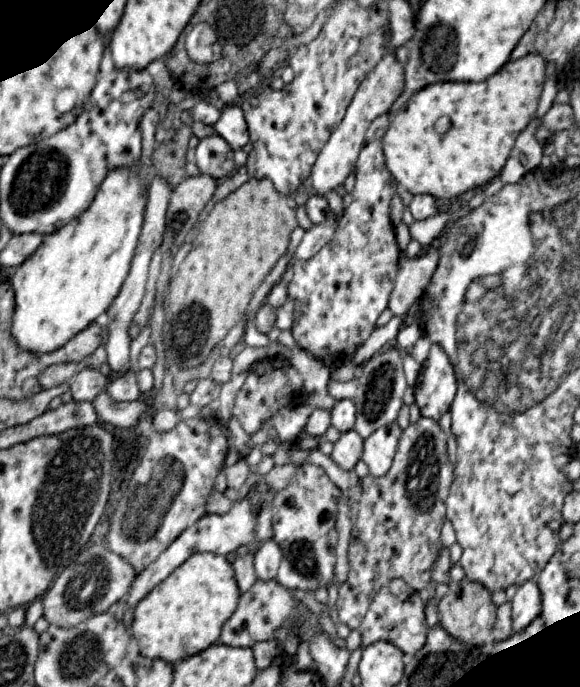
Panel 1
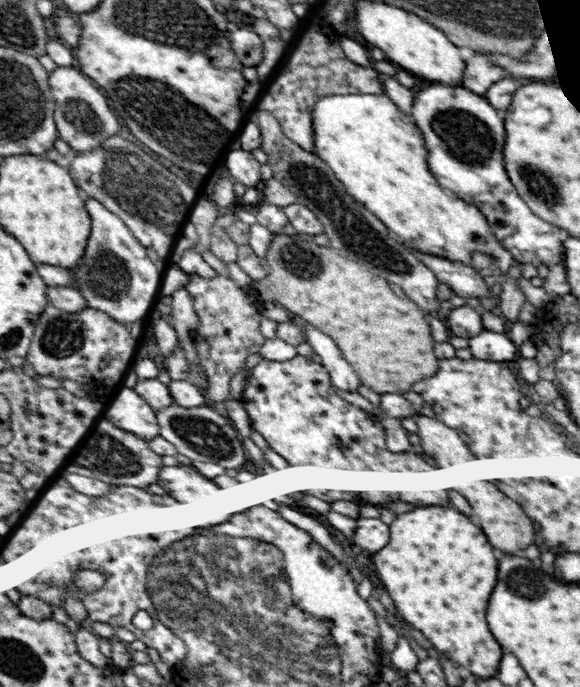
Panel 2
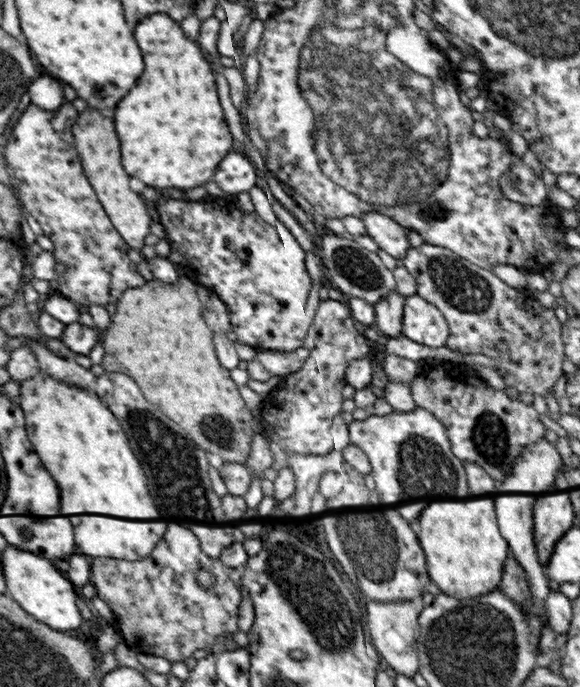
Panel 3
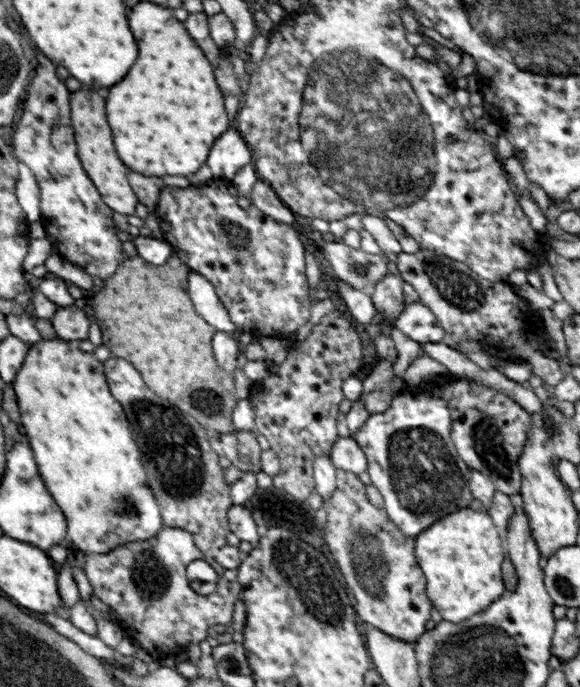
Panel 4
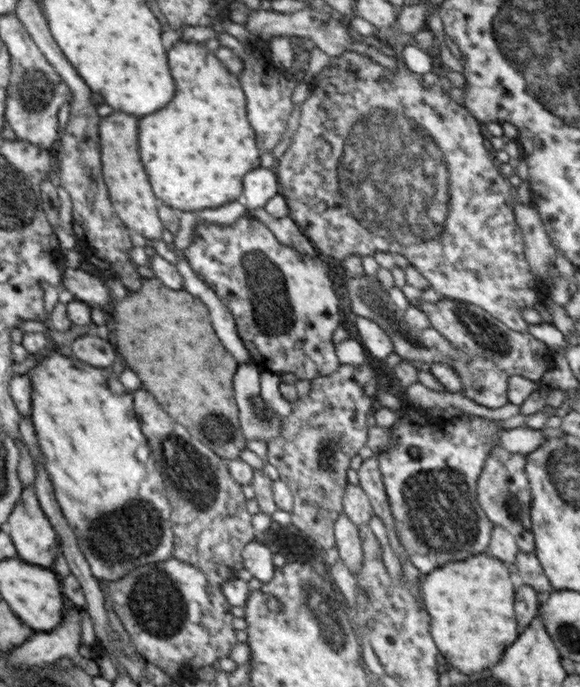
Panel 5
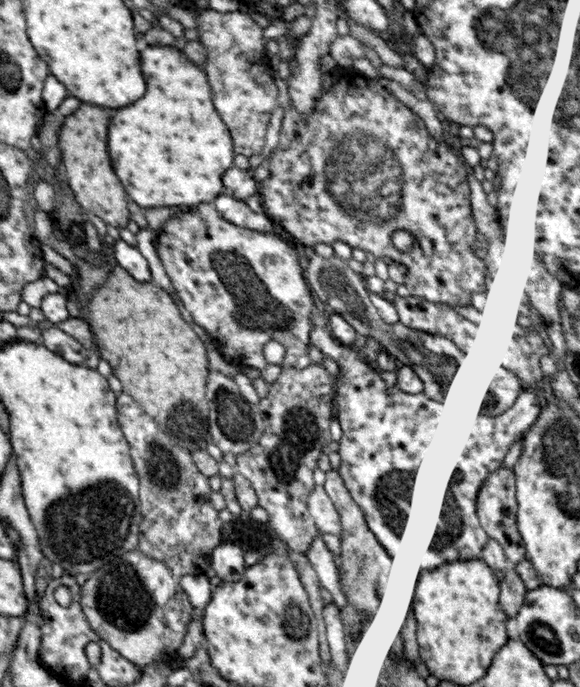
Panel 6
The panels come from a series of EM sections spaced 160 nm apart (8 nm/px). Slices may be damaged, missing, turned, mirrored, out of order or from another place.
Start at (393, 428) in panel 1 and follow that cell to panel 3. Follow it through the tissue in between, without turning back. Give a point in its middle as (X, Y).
(422, 322)

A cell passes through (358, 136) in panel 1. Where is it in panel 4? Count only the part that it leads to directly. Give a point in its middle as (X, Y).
(94, 140)

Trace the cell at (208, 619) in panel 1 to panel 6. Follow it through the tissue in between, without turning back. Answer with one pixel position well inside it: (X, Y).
(460, 627)

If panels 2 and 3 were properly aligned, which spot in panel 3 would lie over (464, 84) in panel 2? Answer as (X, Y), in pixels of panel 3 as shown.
(18, 555)

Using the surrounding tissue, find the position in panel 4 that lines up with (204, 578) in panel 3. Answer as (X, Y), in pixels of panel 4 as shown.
(203, 576)

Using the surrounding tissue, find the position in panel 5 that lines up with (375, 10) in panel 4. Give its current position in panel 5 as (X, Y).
(416, 53)

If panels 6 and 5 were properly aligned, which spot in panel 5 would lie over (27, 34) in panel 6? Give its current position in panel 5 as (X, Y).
(55, 39)

